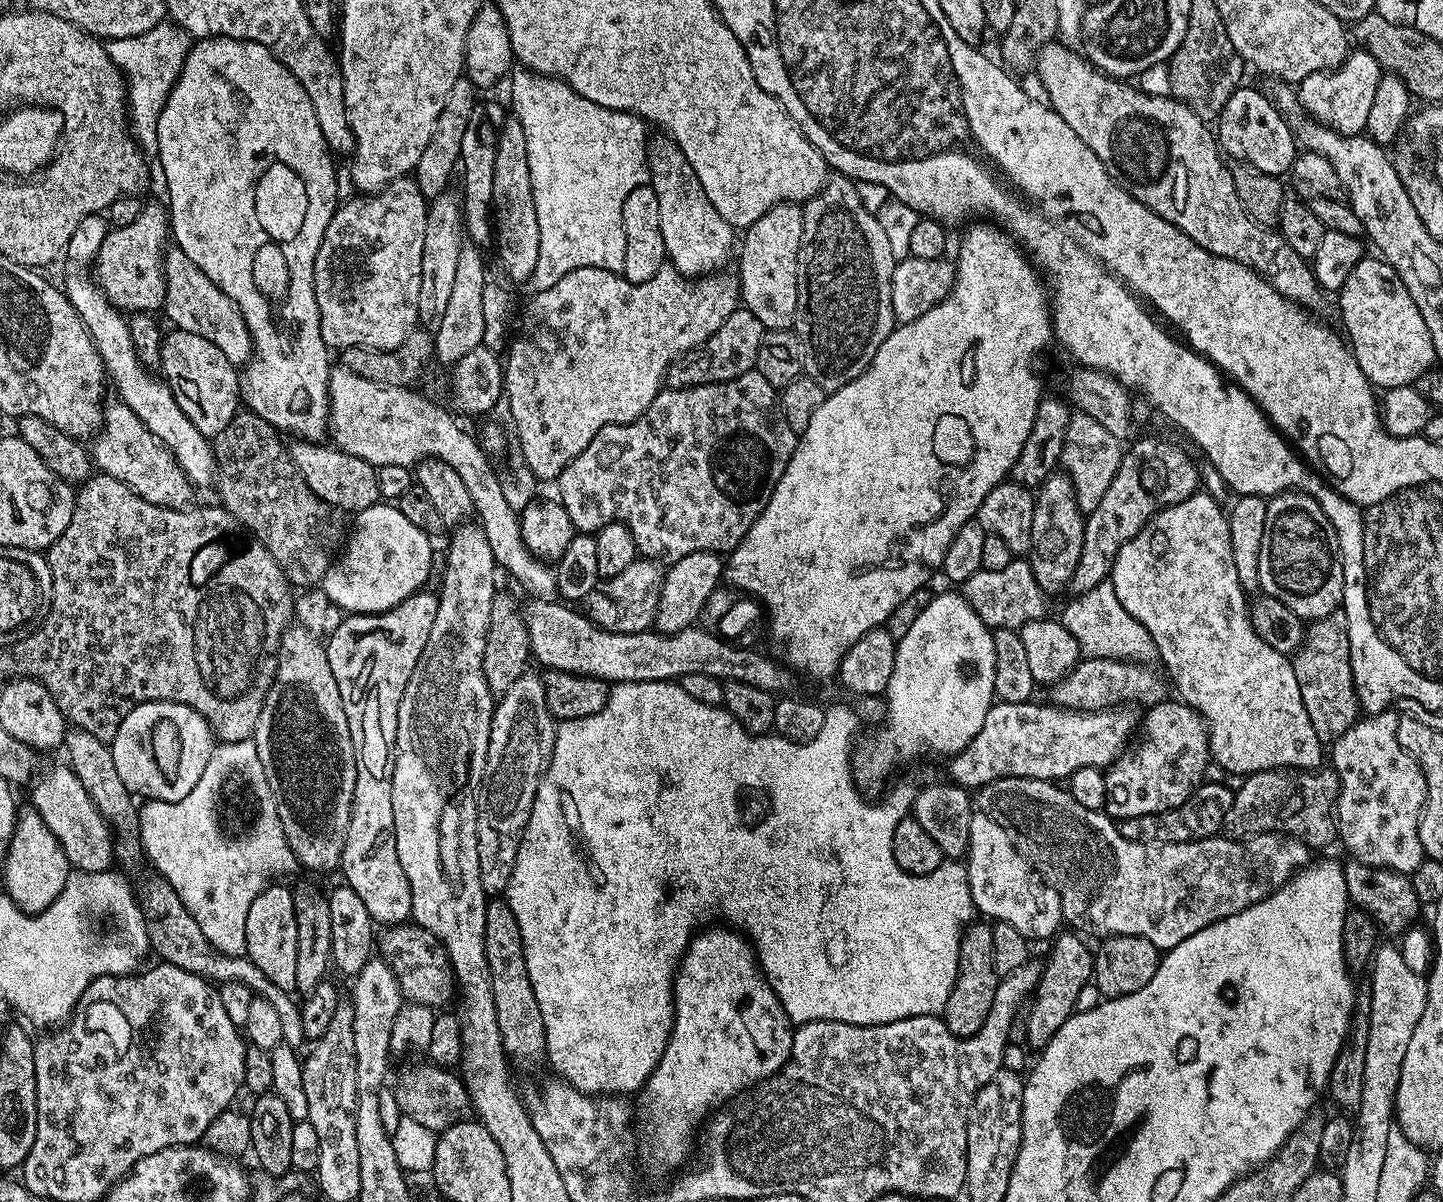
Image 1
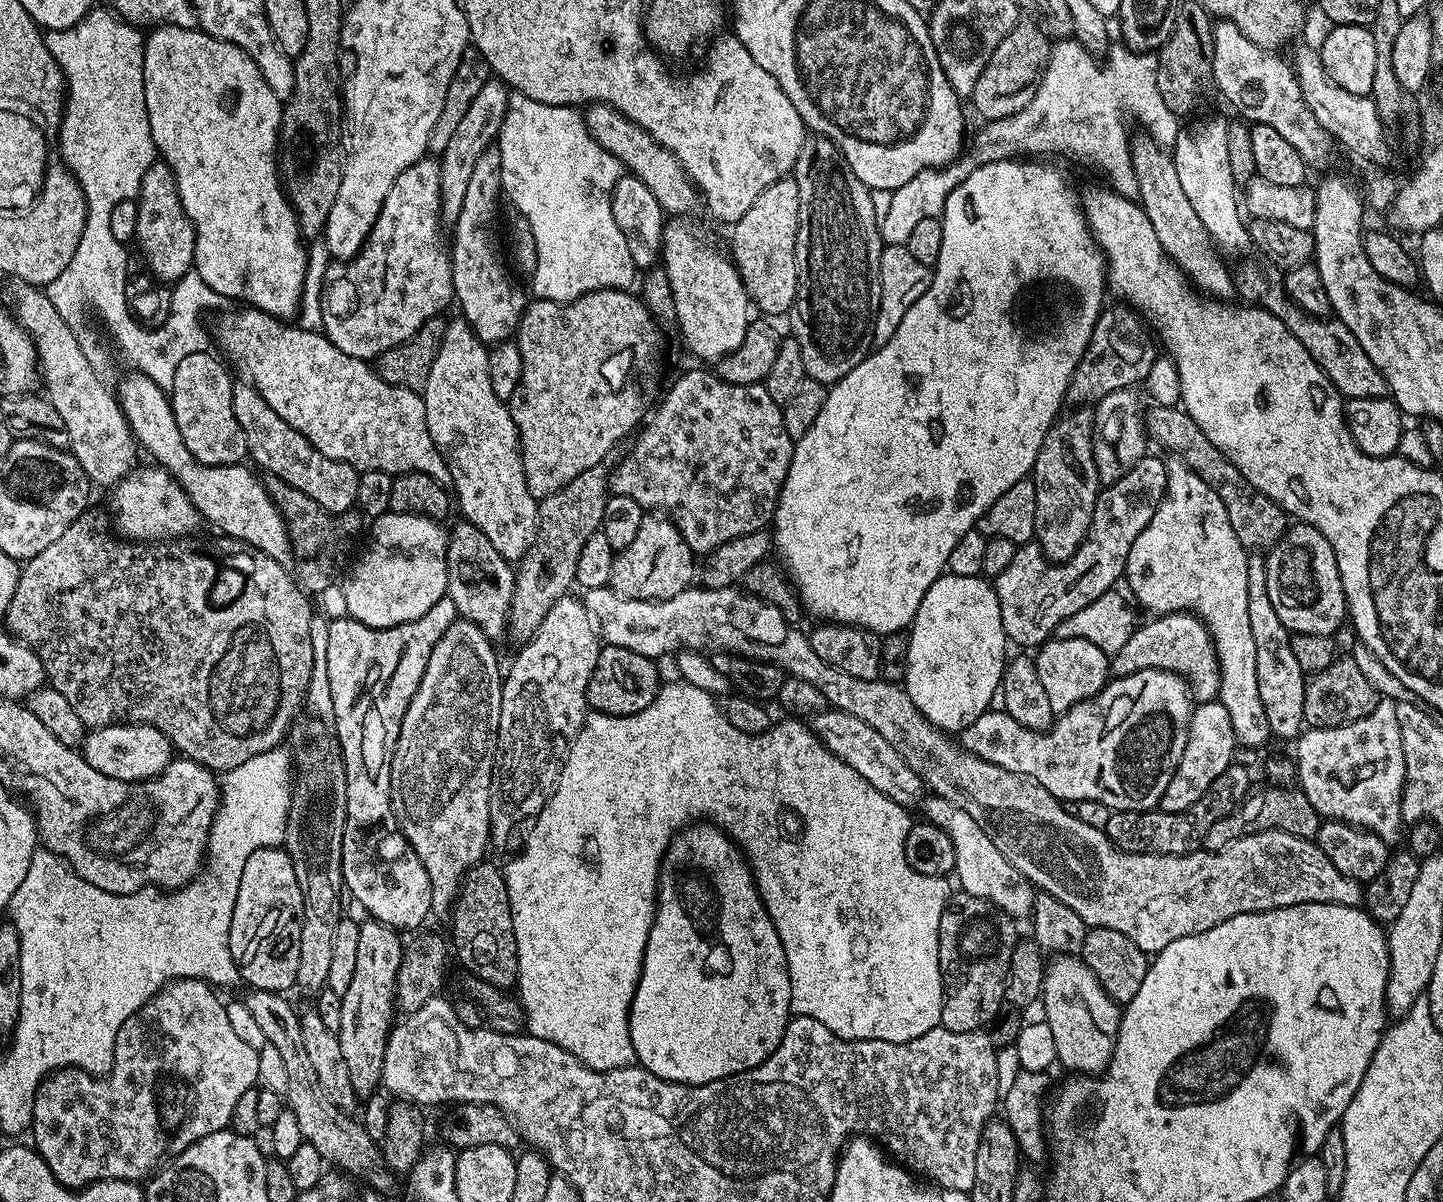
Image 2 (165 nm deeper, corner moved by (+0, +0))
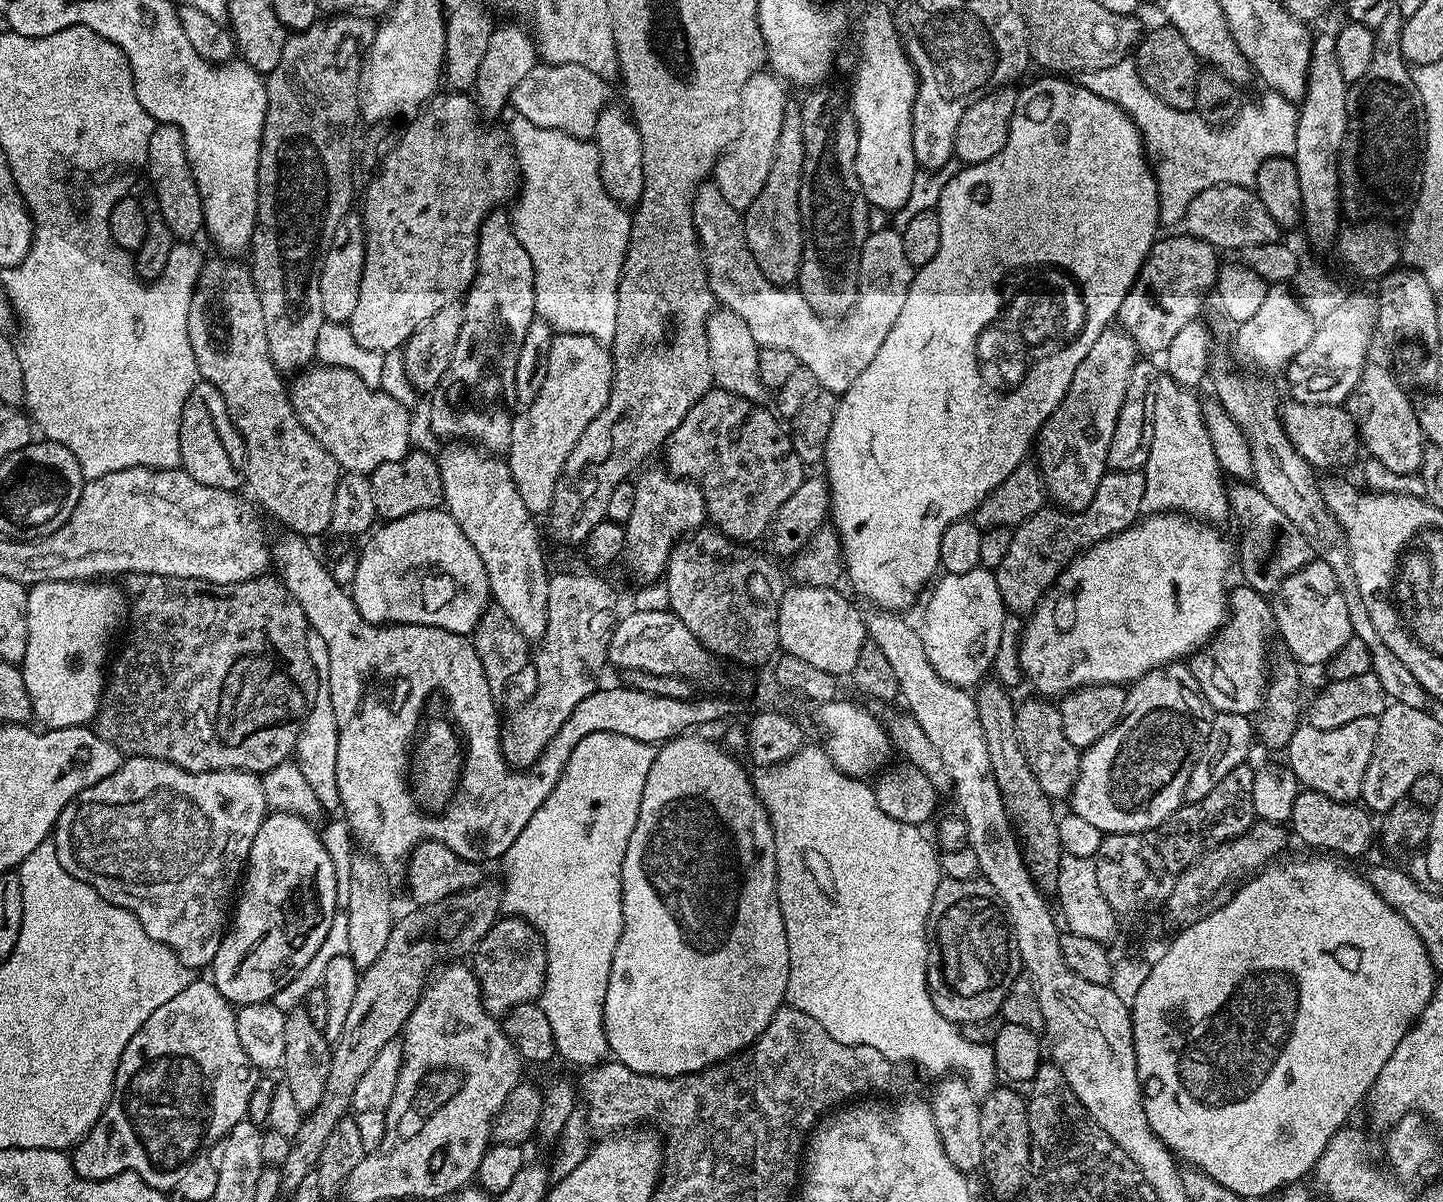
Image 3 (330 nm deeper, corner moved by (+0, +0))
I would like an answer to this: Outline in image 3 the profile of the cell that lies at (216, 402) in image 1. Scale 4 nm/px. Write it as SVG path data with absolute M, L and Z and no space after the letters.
M197 382L186 398L180 423L180 463L202 486L214 486L227 492L239 489L246 480L246 457L244 440L238 434L222 394L213 384Z

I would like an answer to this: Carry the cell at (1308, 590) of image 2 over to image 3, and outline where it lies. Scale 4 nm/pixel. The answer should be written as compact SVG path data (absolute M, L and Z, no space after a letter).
M1317 558L1290 574L1290 578L1286 578L1282 586L1278 586L1278 590L1271 593L1270 603L1275 631L1278 636L1280 632L1284 639L1284 644L1288 647L1287 655L1301 666L1326 665L1353 636L1349 611L1346 610L1338 581L1330 567Z

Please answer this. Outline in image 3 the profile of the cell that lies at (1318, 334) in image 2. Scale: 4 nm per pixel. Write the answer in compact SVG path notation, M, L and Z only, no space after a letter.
M1372 362L1361 372L1356 389L1346 404L1358 417L1358 434L1362 439L1363 451L1368 451L1371 459L1382 462L1386 470L1411 476L1419 473L1426 437L1420 425L1417 405L1412 405L1411 398L1404 392L1407 392L1405 385L1396 379L1391 367L1383 368Z

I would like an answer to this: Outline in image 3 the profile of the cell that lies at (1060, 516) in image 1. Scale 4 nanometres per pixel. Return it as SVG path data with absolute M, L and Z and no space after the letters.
M1110 326L1102 330L1102 334L1098 334L1098 342L1090 346L1078 370L1074 370L1074 378L1070 378L1070 390L1066 390L1054 414L1050 414L1048 421L1040 428L1040 435L1034 444L1034 460L1044 479L1045 493L1053 505L1069 512L1081 512L1090 506L1098 490L1098 482L1102 482L1105 472L1109 471L1110 438L1114 438L1114 426L1126 398L1126 386L1130 386L1130 370L1134 370L1137 359L1136 343L1125 334L1123 328Z

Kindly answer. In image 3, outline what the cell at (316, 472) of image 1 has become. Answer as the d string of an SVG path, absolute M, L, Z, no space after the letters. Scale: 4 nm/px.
M220 258L224 260L205 259L204 269L200 271L200 277L196 283L196 292L190 298L190 314L188 315L188 333L190 334L190 346L194 350L194 362L200 371L201 381L213 384L222 394L222 402L226 402L226 410L238 430L238 434L244 440L244 454L246 457L246 488L252 491L252 496L277 520L280 524L285 524L289 533L313 538L312 536L325 535L330 524L330 509L334 506L334 490L342 475L342 469L334 457L325 450L318 441L308 432L306 426L292 411L292 404L289 400L289 393L286 391L286 380L279 368L274 366L274 362L268 353L268 343L266 342L266 322L262 318L262 302L258 290L252 281L252 273L247 267L239 264L236 258Z

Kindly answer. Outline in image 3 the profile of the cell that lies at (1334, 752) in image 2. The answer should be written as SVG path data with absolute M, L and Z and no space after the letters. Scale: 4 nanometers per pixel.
M1358 718L1338 730L1297 728L1286 749L1286 763L1294 770L1296 780L1309 792L1321 792L1326 798L1356 802L1360 800L1362 774L1370 762L1374 742L1378 738L1377 718Z

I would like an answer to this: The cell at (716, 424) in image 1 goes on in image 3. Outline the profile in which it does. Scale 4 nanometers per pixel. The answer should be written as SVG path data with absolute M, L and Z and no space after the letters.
M713 386L705 396L698 398L698 402L694 402L678 430L668 436L663 449L667 471L695 482L702 490L704 511L711 527L731 540L741 542L756 542L752 540L759 536L761 539L772 525L778 506L782 506L782 502L786 502L806 478L806 466L798 454L794 454L792 437L785 425L769 409L768 413L760 407L764 406Z

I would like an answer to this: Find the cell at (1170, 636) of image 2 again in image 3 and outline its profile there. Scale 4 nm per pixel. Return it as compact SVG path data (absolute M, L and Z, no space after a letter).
M1247 586L1239 587L1233 587L1228 597L1228 619L1199 652L1192 653L1190 667L1194 682L1198 682L1212 709L1251 717L1259 712L1268 691L1268 635L1273 635L1274 621L1272 606L1265 593Z

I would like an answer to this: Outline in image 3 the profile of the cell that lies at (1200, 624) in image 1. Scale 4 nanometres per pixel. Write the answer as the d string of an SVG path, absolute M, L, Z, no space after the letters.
M1167 374L1156 379L1154 438L1150 442L1150 458L1146 458L1142 469L1146 482L1142 513L1179 512L1205 525L1220 526L1230 516L1228 489L1204 424L1204 404L1196 395Z

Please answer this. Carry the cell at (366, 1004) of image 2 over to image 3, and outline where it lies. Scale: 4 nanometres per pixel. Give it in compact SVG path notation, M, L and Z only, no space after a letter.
M359 855L353 860L351 857L346 868L346 889L348 888L346 913L349 918L347 955L351 956L358 970L363 970L374 963L378 954L382 954L382 950L386 950L386 938L390 938L394 915L392 916L392 892L388 889L389 877L373 856Z

